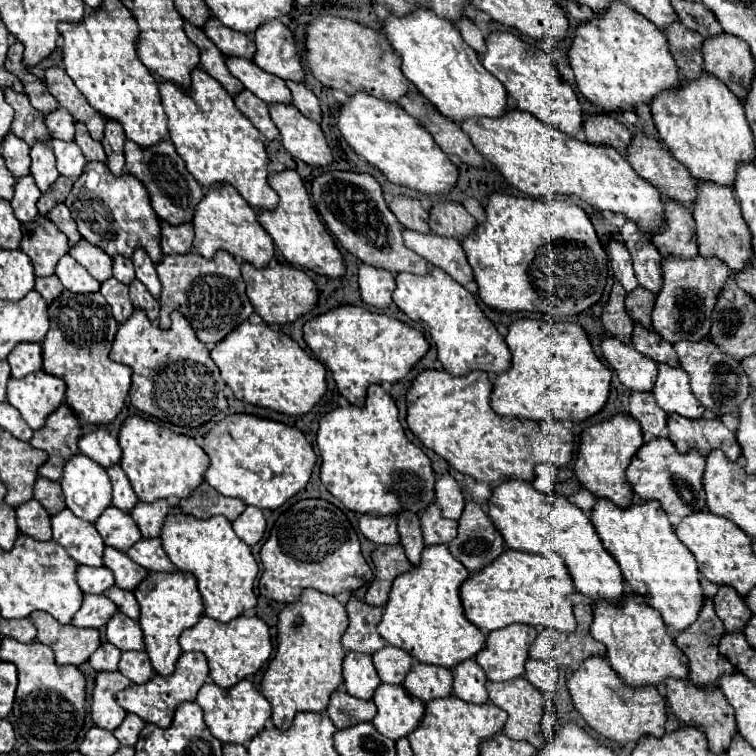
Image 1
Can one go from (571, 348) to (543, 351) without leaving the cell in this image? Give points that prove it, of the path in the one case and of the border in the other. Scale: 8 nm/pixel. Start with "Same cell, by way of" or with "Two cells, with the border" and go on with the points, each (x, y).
Same cell, by way of (556, 347)

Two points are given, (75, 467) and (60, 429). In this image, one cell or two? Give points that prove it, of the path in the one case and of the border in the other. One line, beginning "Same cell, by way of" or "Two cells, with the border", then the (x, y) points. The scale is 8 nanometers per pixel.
Two cells, with the border (59, 482), (61, 480), (61, 477), (63, 476), (64, 466), (66, 465), (66, 462), (70, 458), (73, 458), (74, 456), (77, 456), (81, 453)

